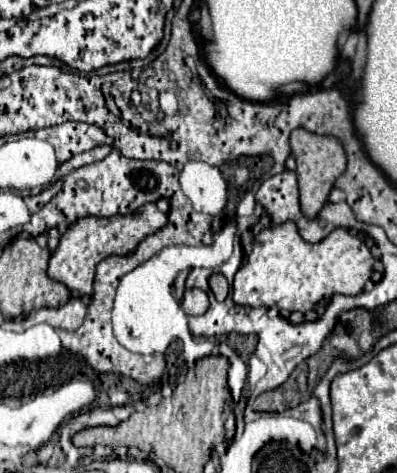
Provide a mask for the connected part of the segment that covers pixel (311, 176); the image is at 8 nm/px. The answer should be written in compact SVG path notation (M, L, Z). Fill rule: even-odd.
M294 129L290 133L290 147L292 147L292 155L296 159L296 173L298 173L298 187L300 187L300 205L302 205L302 213L308 219L314 219L320 209L324 207L324 203L328 201L330 189L334 187L334 181L344 173L346 169L346 151L340 143L340 139L330 137L330 135L316 135L310 133L306 129Z

